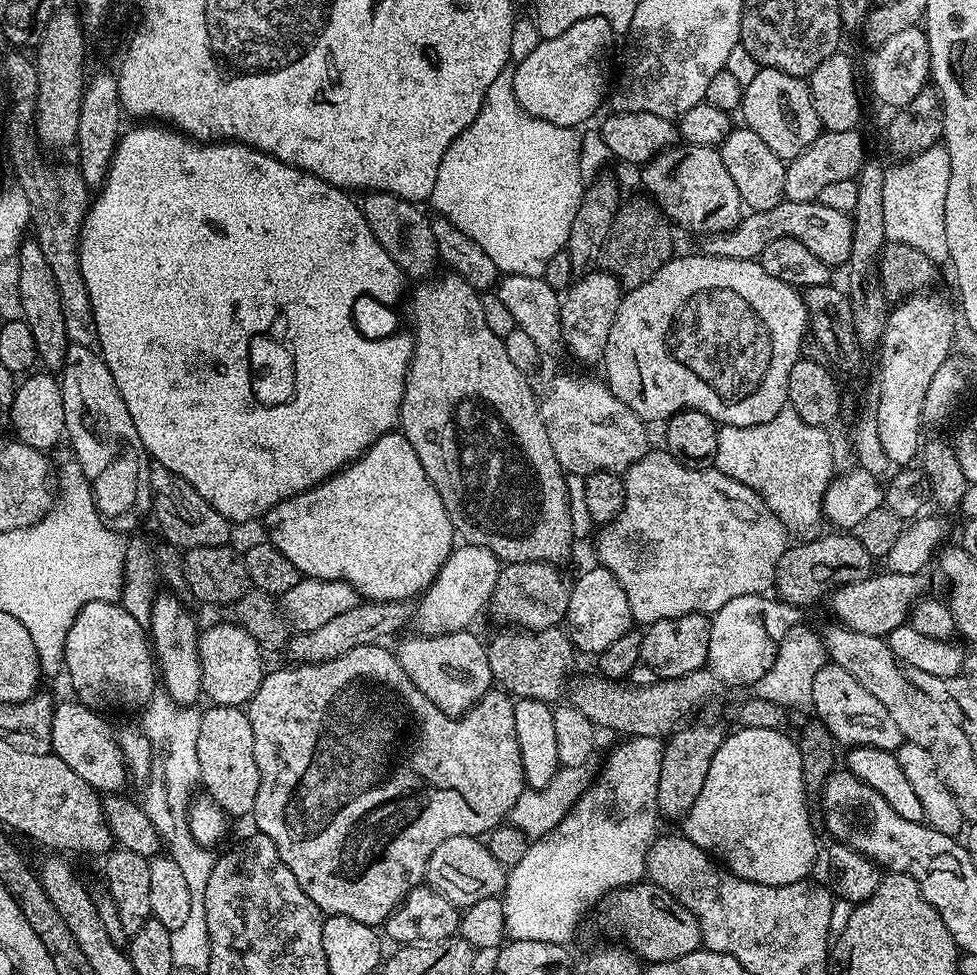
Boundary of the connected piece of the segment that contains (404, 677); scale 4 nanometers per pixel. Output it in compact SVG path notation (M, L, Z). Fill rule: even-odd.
M380 644L358 646L356 649L348 651L347 654L342 654L342 658L330 658L317 664L297 664L287 667L276 668L273 672L271 669L265 675L264 680L258 686L258 690L246 705L246 711L250 718L250 726L254 730L254 762L258 762L258 774L260 775L258 798L254 798L254 810L252 811L251 819L253 821L256 820L255 827L258 831L263 836L268 836L270 842L274 842L274 846L278 850L282 862L286 862L290 874L294 874L294 878L298 878L298 886L302 886L304 893L317 904L321 913L327 914L328 916L354 918L354 922L362 922L366 926L376 928L377 926L383 925L389 914L395 910L396 905L400 904L406 898L406 894L410 894L410 890L414 890L418 885L425 883L428 875L430 854L434 854L434 850L438 850L438 846L442 846L442 842L446 842L446 838L454 838L455 836L475 836L480 838L490 833L493 828L499 825L511 813L514 802L518 802L520 795L525 792L526 785L524 782L522 754L518 750L518 734L514 730L513 697L503 690L490 690L468 712L464 712L461 716L447 716L445 712L438 710L438 706L434 706L434 702L430 702L430 698L426 698L426 694L422 694L422 690L418 690L418 686L414 686L414 682L410 682L406 670L402 670L402 666L398 662L395 651L388 649L387 652L384 646Z

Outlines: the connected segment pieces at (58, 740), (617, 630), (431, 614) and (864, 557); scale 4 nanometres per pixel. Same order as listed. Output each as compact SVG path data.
M72 700L57 703L52 709L52 752L101 793L119 793L123 789L120 787L130 780L130 769L117 733L112 733L111 726L100 717L103 715L99 711Z
M595 566L589 572L581 574L577 580L571 581L572 593L570 606L566 617L566 635L575 647L577 653L592 652L599 654L611 646L622 634L633 631L634 621L630 602L626 592L614 574L610 574L603 566Z
M461 543L453 547L434 582L423 593L419 601L421 604L415 605L415 631L421 636L441 636L447 632L465 631L471 625L468 623L480 611L485 611L494 590L494 582L498 582L501 567L502 561L482 546Z
M840 530L830 532L829 536L817 535L807 542L793 543L782 554L782 558L778 558L774 592L779 599L801 610L807 610L811 604L818 603L824 595L825 599L843 584L858 582L873 575L874 558L856 535L845 534Z

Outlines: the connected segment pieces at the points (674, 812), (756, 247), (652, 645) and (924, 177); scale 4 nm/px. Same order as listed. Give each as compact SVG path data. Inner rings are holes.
M692 724L681 726L667 737L662 754L662 774L658 774L658 798L656 810L661 817L679 821L694 806L694 798L698 798L702 785L706 782L706 774L710 774L710 762L714 762L714 754L718 754L718 746L722 746L726 732L718 725Z
M785 200L770 210L748 212L735 224L729 232L715 232L712 236L703 237L703 255L718 258L738 258L739 260L755 260L778 238L798 238L806 250L814 253L829 269L847 265L852 249L852 218L842 210L833 210L822 206L819 202L790 202Z
M691 612L647 625L638 662L634 662L632 667L631 683L653 684L666 678L682 678L682 674L690 674L690 670L705 667L711 624L711 619L705 613Z
M943 143L930 146L926 150L922 150L922 154L907 157L903 162L896 162L893 168L889 167L884 174L882 182L882 215L886 221L886 241L902 242L906 246L914 246L914 250L922 250L922 254L926 254L930 259L937 262L948 260L948 247L946 246L946 186L950 186L950 154L944 149Z

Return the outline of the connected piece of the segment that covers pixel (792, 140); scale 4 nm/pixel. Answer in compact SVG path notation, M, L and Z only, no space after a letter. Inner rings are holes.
M761 67L749 84L744 84L739 111L744 112L746 127L754 130L754 134L758 134L758 138L762 138L762 142L766 142L766 146L770 146L770 150L785 162L798 158L798 154L810 147L822 131L807 79L778 69Z

